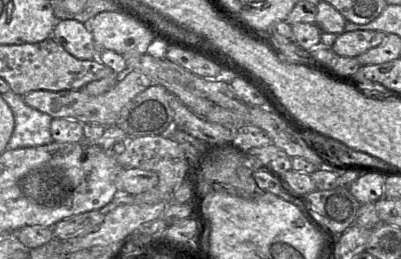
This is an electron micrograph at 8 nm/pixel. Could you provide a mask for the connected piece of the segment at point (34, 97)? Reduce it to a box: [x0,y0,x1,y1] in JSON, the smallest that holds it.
[23,68,152,127]

